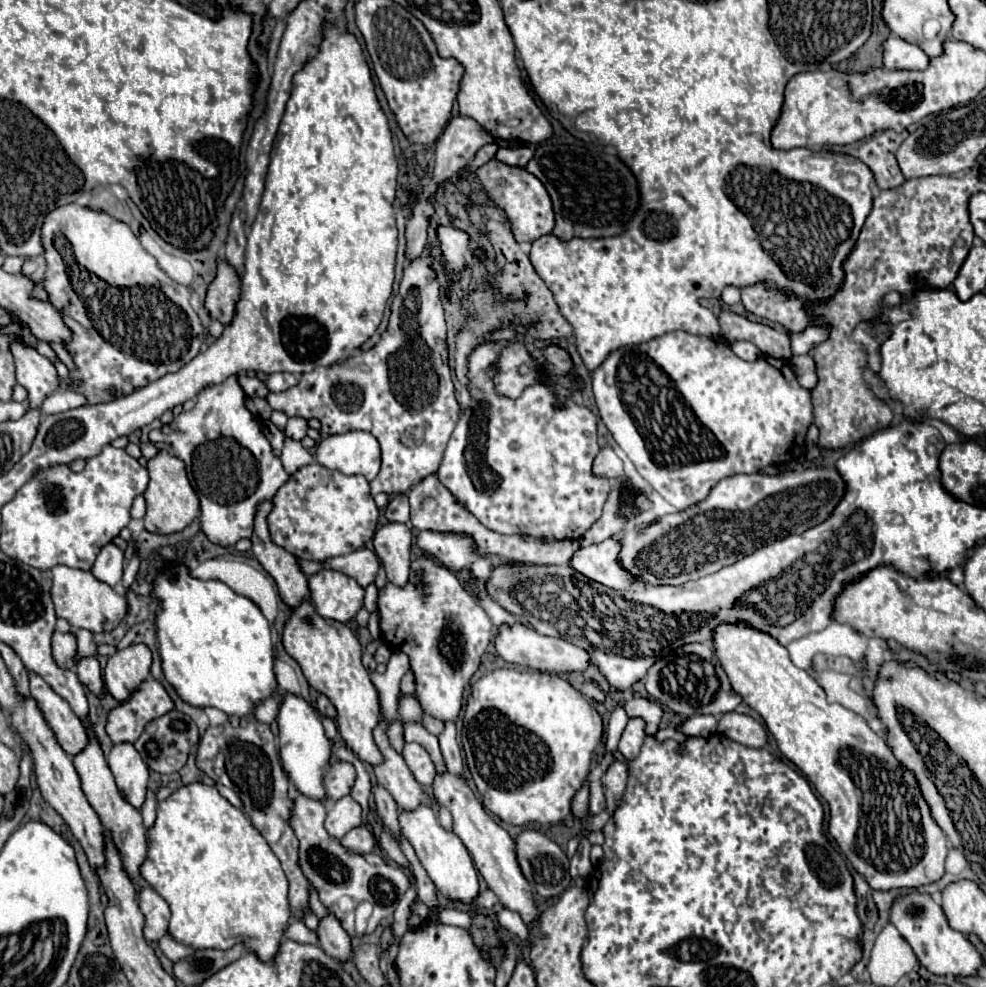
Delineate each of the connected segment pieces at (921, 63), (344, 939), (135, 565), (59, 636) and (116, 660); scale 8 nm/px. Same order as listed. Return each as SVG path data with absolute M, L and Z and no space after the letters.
M891 35L885 41L885 55L883 55L883 65L889 71L895 69L911 69L911 71L923 71L929 67L929 57L925 55L923 49L917 45L911 45L903 41L901 37Z
M327 915L325 919L319 921L319 947L333 957L339 963L345 963L351 959L353 947L351 947L351 937L343 931L343 927L337 923L333 915Z
M133 557L131 559L131 563L125 567L125 571L123 571L123 585L125 585L125 589L129 589L131 587L131 583L133 583L133 579L135 579L135 575L137 575L137 569L139 569L139 559L137 557Z
M55 631L53 635L53 659L61 669L75 671L75 653L77 653L77 643L73 633L59 633Z
M143 643L115 651L107 659L107 665L103 669L103 681L107 691L117 701L125 701L139 687L139 683L151 675L149 667L151 651Z

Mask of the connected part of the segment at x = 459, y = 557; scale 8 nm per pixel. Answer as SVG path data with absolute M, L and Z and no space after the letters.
M419 531L417 547L435 559L439 565L449 571L463 571L483 555L477 553L477 545L473 537L465 533L437 533L437 531Z

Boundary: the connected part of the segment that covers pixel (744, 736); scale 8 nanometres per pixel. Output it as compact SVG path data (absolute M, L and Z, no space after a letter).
M735 711L721 715L717 731L747 747L763 747L767 743L767 731L763 725L749 715L739 715Z

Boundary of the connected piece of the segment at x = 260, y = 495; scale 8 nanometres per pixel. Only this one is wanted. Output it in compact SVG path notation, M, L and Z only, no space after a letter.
M233 375L219 385L211 385L199 391L197 403L191 411L175 415L175 419L169 425L163 425L161 429L153 429L149 433L151 443L167 443L173 455L185 463L189 481L201 501L201 517L199 517L201 529L205 531L209 541L217 545L235 545L243 537L249 539L253 535L253 519L257 513L257 505L261 501L269 501L289 477L281 465L281 459L271 453L271 445L267 437L261 433L263 427L259 419L245 407L245 399L247 395L239 385L237 375Z

